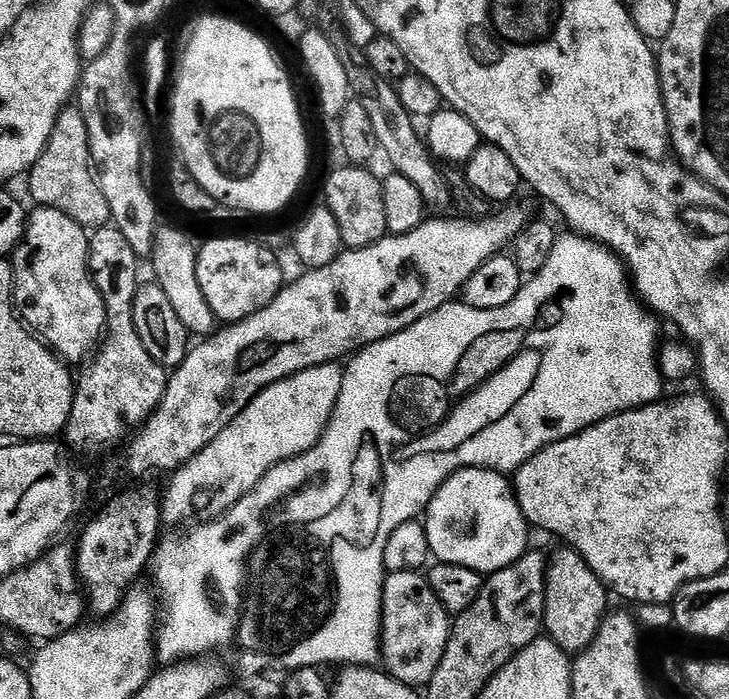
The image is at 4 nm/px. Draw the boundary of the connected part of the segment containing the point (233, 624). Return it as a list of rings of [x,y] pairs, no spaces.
[[[567,235],[557,239],[554,251],[540,273],[521,283],[520,292],[510,306],[498,306],[498,310],[474,310],[463,302],[449,302],[411,324],[406,331],[396,332],[385,340],[360,349],[347,361],[342,390],[330,422],[322,438],[309,452],[274,466],[252,492],[246,493],[223,516],[197,523],[197,528],[186,533],[181,540],[176,536],[166,536],[159,541],[154,553],[154,568],[156,564],[159,595],[162,597],[162,623],[156,637],[156,655],[161,665],[171,666],[182,660],[203,657],[211,648],[218,646],[233,648],[237,668],[248,676],[270,670],[289,672],[296,668],[315,668],[324,664],[375,665],[381,659],[380,615],[386,575],[386,542],[390,534],[398,530],[398,526],[417,519],[427,509],[434,494],[455,472],[463,468],[493,468],[495,472],[515,473],[517,468],[544,451],[548,445],[577,436],[579,432],[593,428],[617,412],[630,412],[633,408],[643,408],[645,404],[654,404],[661,399],[662,377],[657,364],[656,342],[660,336],[661,321],[647,307],[638,303],[630,283],[630,273],[624,261],[612,249],[589,240],[587,236]]]

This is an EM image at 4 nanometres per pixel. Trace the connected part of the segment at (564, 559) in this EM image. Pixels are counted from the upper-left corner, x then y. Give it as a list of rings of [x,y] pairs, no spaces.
[[[560,546],[548,560],[546,574],[546,606],[544,607],[543,631],[547,639],[569,654],[579,654],[592,645],[592,639],[598,634],[600,623],[609,611],[609,589],[604,581],[590,570],[575,548]]]

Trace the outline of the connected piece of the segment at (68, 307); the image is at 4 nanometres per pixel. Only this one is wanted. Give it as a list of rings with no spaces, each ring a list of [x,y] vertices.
[[[33,207],[28,213],[28,225],[24,238],[10,257],[14,277],[14,296],[17,301],[28,304],[22,308],[22,319],[35,335],[39,336],[61,360],[75,366],[79,360],[87,361],[97,351],[107,329],[106,306],[102,294],[92,281],[88,271],[89,229],[78,226],[74,218],[66,218],[62,210]]]

